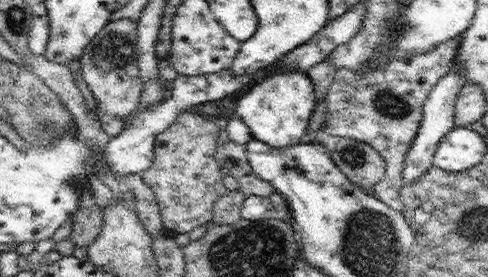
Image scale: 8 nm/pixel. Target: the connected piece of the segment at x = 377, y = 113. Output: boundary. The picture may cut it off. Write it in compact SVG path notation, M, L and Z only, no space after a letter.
M462 34L426 53L384 62L366 74L338 68L334 81L326 91L328 112L322 127L330 136L353 138L380 152L385 160L385 175L370 192L396 211L401 212L404 207L400 195L403 164L418 132L423 117L422 107L432 88L450 71L460 40Z

